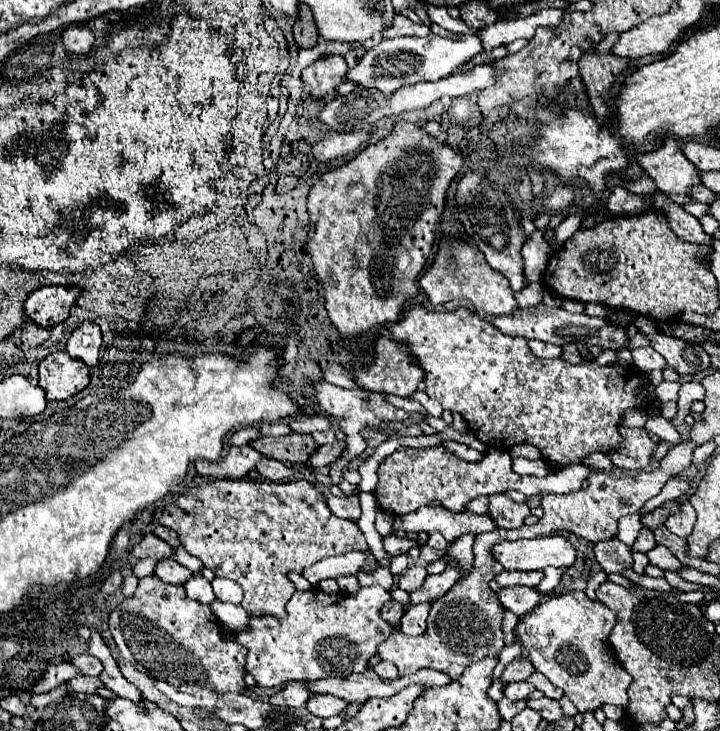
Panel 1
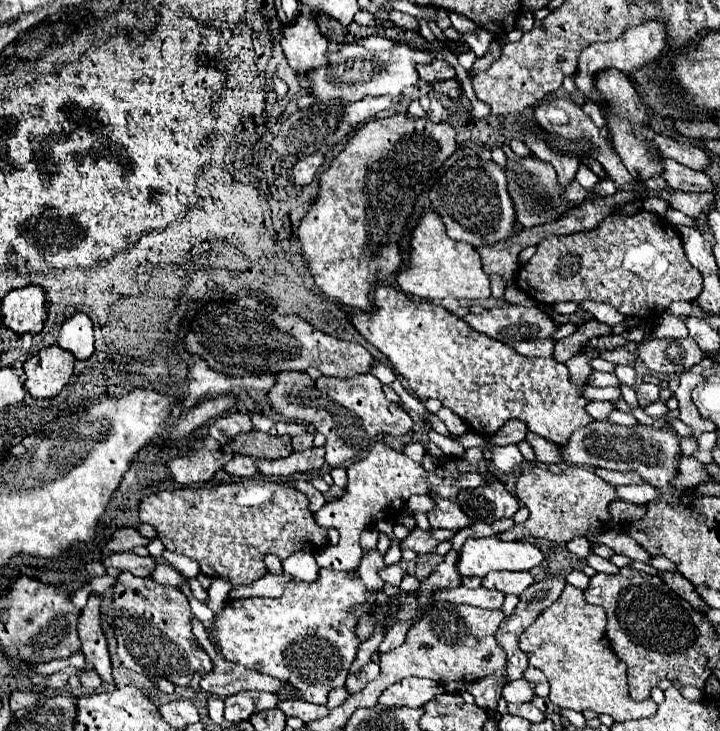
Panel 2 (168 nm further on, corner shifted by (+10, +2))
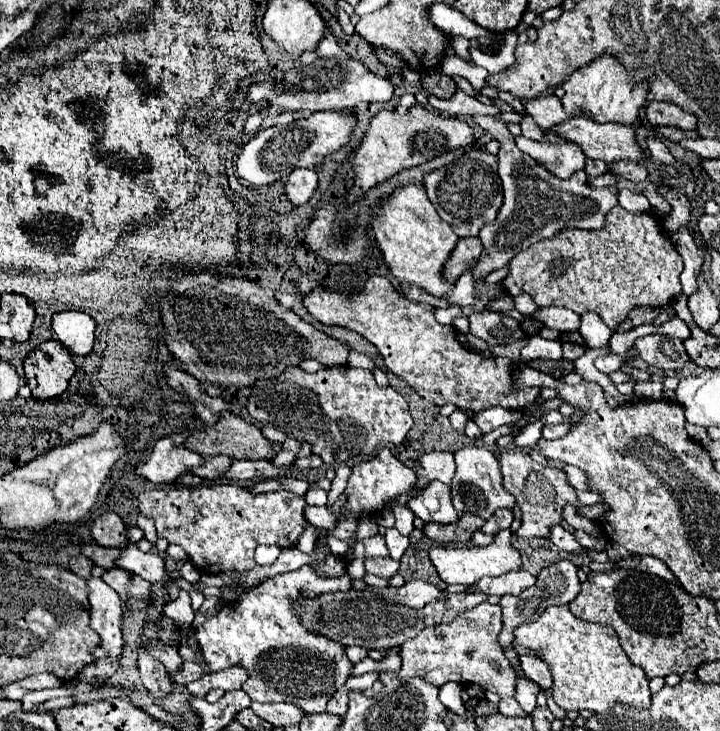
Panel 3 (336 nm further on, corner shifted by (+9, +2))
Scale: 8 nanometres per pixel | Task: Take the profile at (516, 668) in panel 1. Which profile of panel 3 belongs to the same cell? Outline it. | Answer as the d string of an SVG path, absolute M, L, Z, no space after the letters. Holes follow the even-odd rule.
M564 559L564 561L558 561L558 563L542 569L542 571L538 573L538 577L536 577L536 583L534 583L530 589L522 591L520 595L504 595L504 597L502 597L500 605L502 605L502 623L504 623L504 629L502 629L502 633L498 635L502 647L512 643L512 639L514 639L514 629L516 629L518 625L536 621L536 619L544 613L546 607L550 607L550 605L566 605L566 603L570 603L570 601L580 593L580 581L578 581L578 577L576 577L576 569L578 569L578 567L576 567L574 563L570 563L570 561L566 561L566 559Z

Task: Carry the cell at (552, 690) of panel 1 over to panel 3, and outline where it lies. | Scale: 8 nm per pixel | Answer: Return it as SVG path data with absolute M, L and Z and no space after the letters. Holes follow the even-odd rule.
M522 655L522 657L520 657L520 663L522 663L522 669L524 669L526 677L532 679L534 683L538 683L544 691L552 685L550 669L548 669L548 665L546 665L542 659L534 659L534 657Z

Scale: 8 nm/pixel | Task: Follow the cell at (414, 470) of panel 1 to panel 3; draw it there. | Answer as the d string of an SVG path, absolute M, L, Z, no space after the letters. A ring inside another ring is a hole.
M384 447L372 461L354 465L344 493L340 495L340 499L332 507L332 513L338 517L338 527L334 531L330 531L330 535L352 543L352 537L358 529L358 519L360 519L358 511L366 511L366 513L382 511L386 501L390 501L392 497L396 497L400 493L406 493L414 485L414 481L416 481L416 473L410 467L406 467L402 461L398 461L390 453L388 447Z

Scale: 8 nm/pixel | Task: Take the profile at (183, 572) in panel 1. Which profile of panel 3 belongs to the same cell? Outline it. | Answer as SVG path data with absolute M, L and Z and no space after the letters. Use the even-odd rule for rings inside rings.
M88 543L82 547L82 553L86 557L90 557L96 565L104 567L104 569L112 569L116 567L114 565L114 559L118 557L118 549L112 549L112 547L100 547L96 543Z

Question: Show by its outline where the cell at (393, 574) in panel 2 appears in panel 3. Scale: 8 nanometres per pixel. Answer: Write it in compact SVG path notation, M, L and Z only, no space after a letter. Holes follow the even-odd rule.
M374 557L374 559L364 559L364 569L366 573L390 579L394 573L398 573L400 563L394 561L392 557Z

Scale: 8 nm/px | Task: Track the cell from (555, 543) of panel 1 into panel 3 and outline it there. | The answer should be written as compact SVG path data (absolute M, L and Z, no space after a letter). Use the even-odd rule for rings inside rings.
M510 529L498 531L494 543L486 545L486 547L432 547L430 549L430 561L436 567L440 579L446 585L474 585L480 577L484 575L504 575L510 571L518 571L520 569L520 553L510 545Z

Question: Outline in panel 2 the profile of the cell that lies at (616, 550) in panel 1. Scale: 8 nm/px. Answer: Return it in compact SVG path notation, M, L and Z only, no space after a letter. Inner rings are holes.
M577 537L573 541L567 543L567 549L575 555L579 555L581 559L587 559L591 553L593 553L593 541L585 539L585 537Z

